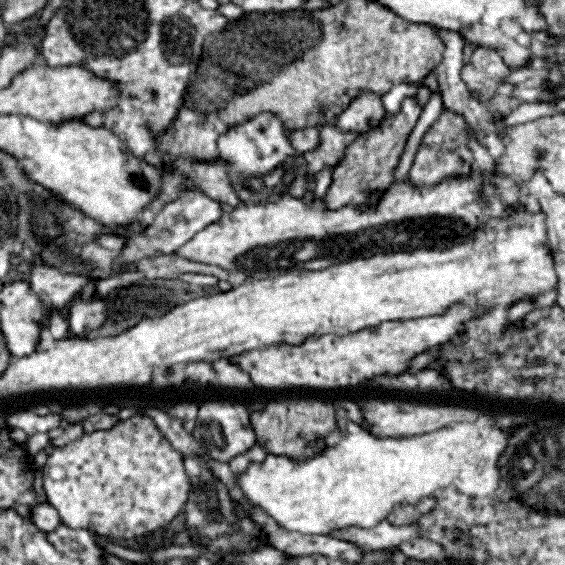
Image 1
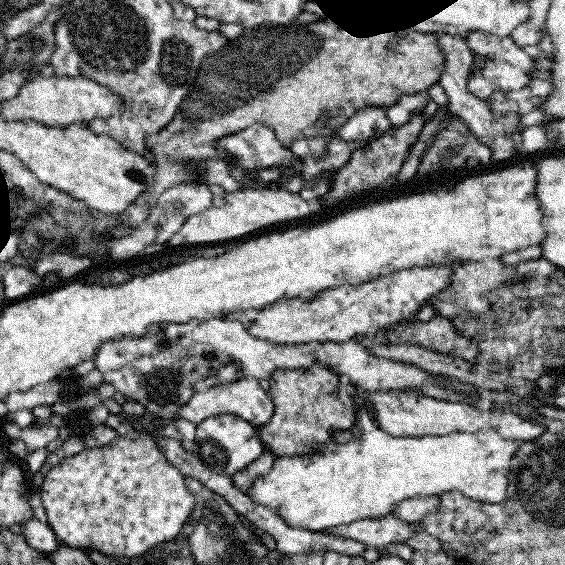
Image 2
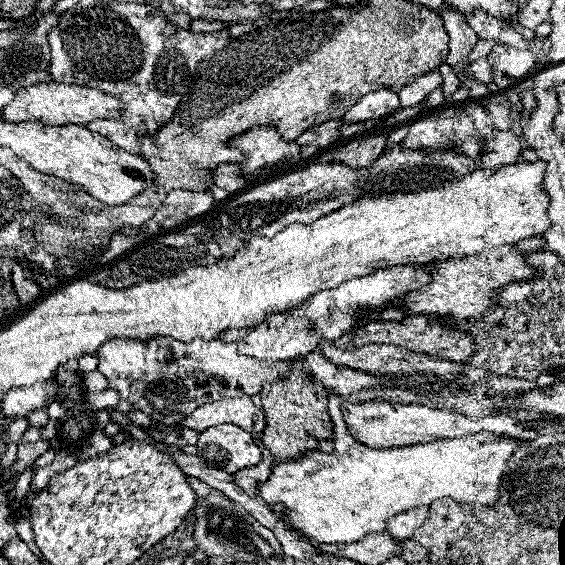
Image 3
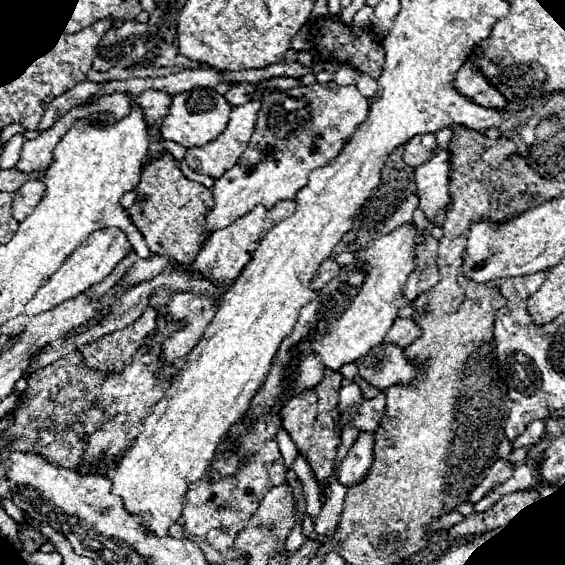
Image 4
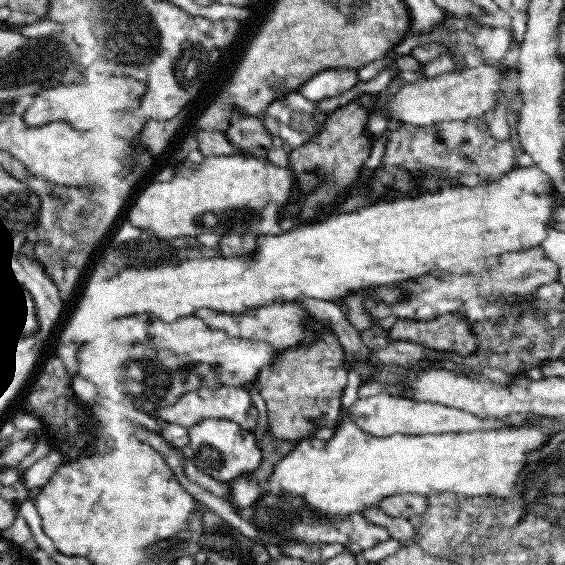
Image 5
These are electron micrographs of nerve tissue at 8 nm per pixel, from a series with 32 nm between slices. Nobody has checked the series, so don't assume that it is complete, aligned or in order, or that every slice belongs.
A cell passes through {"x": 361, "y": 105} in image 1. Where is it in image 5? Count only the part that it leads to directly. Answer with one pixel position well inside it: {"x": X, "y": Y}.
{"x": 334, "y": 83}

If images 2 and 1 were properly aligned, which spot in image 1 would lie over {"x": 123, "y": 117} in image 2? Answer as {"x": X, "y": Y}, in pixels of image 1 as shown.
{"x": 121, "y": 108}

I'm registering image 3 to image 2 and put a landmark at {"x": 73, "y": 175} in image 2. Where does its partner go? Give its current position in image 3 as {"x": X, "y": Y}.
{"x": 72, "y": 168}

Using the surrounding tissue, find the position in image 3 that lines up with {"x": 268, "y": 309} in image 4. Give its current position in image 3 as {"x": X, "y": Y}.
{"x": 290, "y": 259}

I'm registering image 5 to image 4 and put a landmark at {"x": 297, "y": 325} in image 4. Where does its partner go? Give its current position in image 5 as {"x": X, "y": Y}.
{"x": 290, "y": 226}

